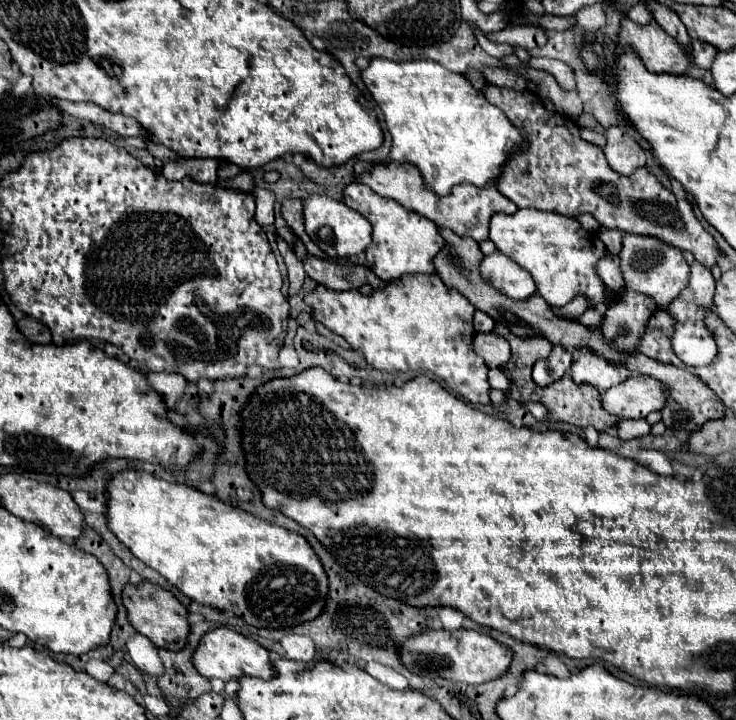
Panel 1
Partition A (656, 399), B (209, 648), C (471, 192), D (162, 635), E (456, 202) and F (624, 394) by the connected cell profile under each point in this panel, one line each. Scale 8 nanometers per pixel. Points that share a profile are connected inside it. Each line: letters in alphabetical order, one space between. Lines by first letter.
A F
B
C E
D

